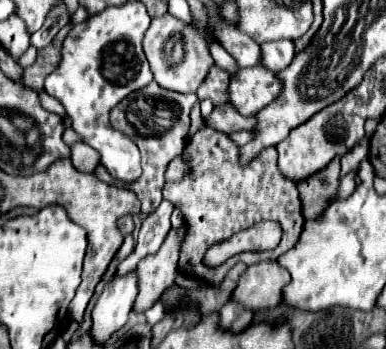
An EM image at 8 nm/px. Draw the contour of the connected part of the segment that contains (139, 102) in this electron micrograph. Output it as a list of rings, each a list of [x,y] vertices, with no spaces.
[[[149,83],[145,89],[131,93],[115,109],[111,109],[111,125],[115,125],[115,129],[131,137],[137,143],[143,157],[143,175],[139,177],[139,181],[131,183],[129,189],[139,197],[141,211],[145,215],[153,213],[163,201],[161,189],[165,185],[165,169],[175,157],[183,153],[183,145],[189,133],[189,111],[195,103],[195,93],[175,93],[169,89],[161,89],[155,83]]]

